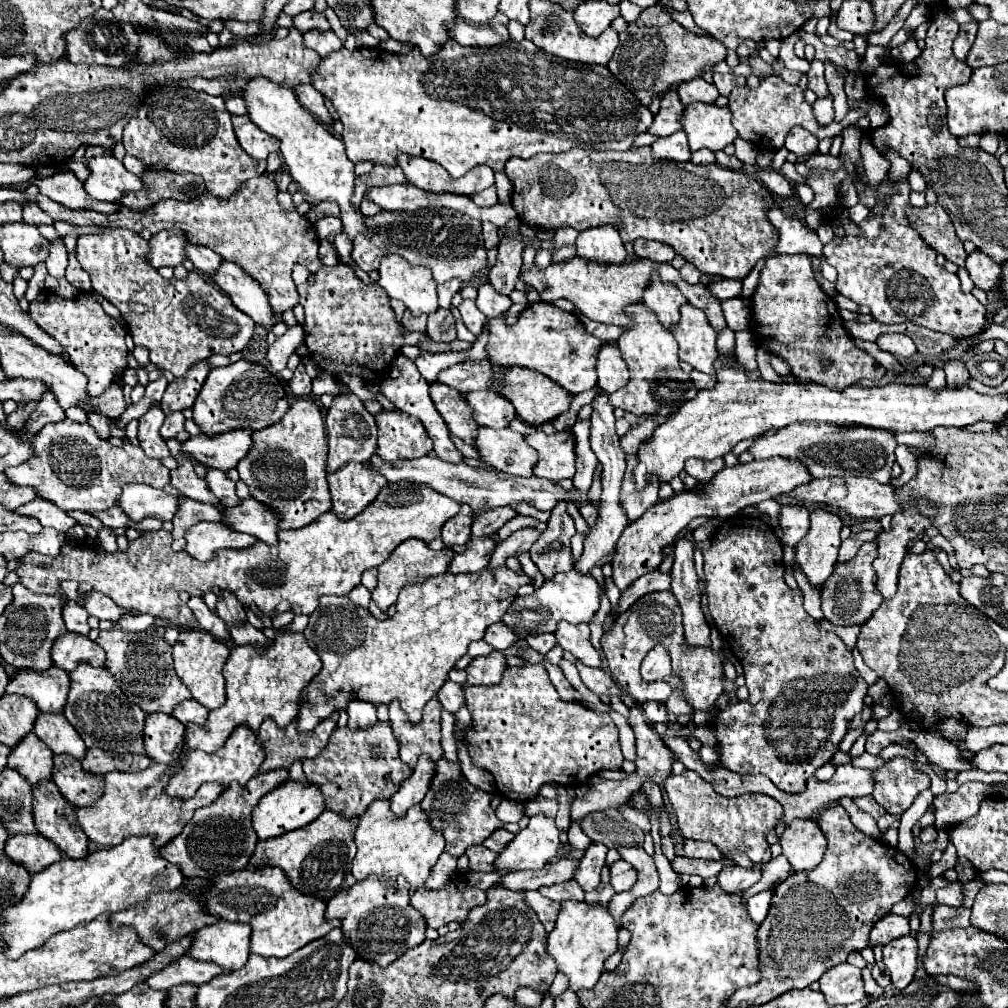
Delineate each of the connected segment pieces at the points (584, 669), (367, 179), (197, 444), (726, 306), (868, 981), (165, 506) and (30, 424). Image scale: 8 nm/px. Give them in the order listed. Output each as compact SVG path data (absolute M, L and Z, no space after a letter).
M577 661L577 669L579 675L583 679L583 683L599 697L613 697L613 695L621 695L621 689L617 687L617 683L613 681L613 677L609 673L605 673L603 669L593 669L583 665L581 661Z
M375 165L371 173L355 179L355 191L353 191L353 197L351 197L351 205L355 209L361 205L361 199L365 195L367 187L387 187L387 185L395 185L395 183L407 183L403 171L397 165L395 167Z
M239 429L215 437L207 437L203 433L197 437L189 437L181 449L183 453L191 455L193 461L227 473L237 467L237 463L243 459L243 455L247 455L251 445L251 431Z
M741 297L723 301L721 309L723 309L723 315L725 315L725 321L727 321L729 329L733 329L733 331L747 329L747 325L749 325L749 311L745 309L745 301Z
M865 967L861 973L863 973L863 981L865 981L865 993L871 995L871 997L879 997L879 993L883 989L879 989L879 985L875 983L875 979L871 977L871 967Z
M131 483L123 487L117 505L133 523L145 517L155 517L163 521L163 519L173 519L177 509L177 497L167 495L163 489Z
M51 397L51 399L41 399L37 403L37 407L29 413L29 419L27 419L27 433L29 435L35 435L43 425L51 423L51 421L61 421L65 417L65 411L59 407L57 403L57 397Z

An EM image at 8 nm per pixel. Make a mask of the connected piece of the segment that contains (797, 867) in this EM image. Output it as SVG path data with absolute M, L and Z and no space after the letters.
M795 819L789 825L785 825L785 831L779 835L779 845L783 849L783 855L789 859L793 871L799 873L799 871L811 871L817 867L817 863L823 859L827 841L813 819Z

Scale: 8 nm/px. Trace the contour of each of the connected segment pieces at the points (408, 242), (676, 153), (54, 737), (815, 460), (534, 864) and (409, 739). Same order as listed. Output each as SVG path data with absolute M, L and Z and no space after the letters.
M417 209L417 211L381 211L369 219L365 219L367 229L371 231L371 235L367 233L359 233L353 239L353 251L351 251L351 259L365 271L371 273L375 269L379 269L379 261L385 255L397 253L403 259L407 259L411 265L423 265L427 269L431 269L433 279L437 283L445 283L449 279L461 279L463 283L473 281L481 269L485 267L485 247L483 247L483 239L481 239L481 221L471 219L459 211L451 211L451 209Z
M677 131L675 135L667 139L657 139L653 145L653 159L671 159L671 161L689 161L689 147L687 147L687 135L683 131Z
M39 713L35 723L35 735L55 753L55 755L71 755L75 759L83 759L87 747L79 733L63 719L63 713Z
M791 423L779 429L775 435L761 435L749 449L755 459L789 457L799 459L813 477L855 477L871 475L879 483L891 481L891 467L895 463L895 433L879 431L871 427L839 427L831 423Z
M537 813L529 819L529 825L521 829L515 839L499 853L495 865L499 871L503 869L531 869L537 871L551 857L555 857L555 851L559 849L559 829L555 825L555 819Z
M431 699L423 709L423 719L411 723L399 703L389 705L389 723L401 745L401 759L407 765L415 765L419 755L429 755L437 761L443 755L441 749L441 703Z

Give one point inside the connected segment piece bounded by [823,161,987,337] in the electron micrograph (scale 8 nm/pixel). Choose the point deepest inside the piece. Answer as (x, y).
(888, 267)

